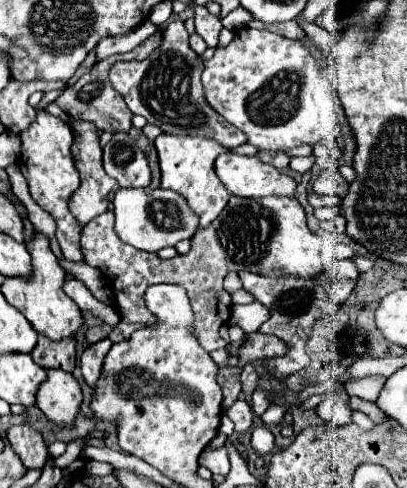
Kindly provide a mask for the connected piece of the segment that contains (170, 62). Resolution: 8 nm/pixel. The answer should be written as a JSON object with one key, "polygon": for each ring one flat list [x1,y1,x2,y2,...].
{"polygon":[[181,19,169,21,163,29,163,43,147,57,141,61,118,61,109,71,109,80,111,84,125,99,129,109,135,115,143,115,149,123,157,125,163,129,163,133,173,133,173,135,199,135,199,137,209,137,221,143,227,149,239,147,247,143,247,137,235,129,231,123,227,123,205,99,203,85,201,85,201,71,203,71,203,61,201,57,189,47,189,33,183,25]]}

